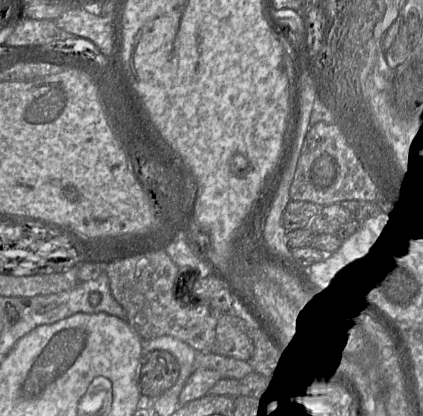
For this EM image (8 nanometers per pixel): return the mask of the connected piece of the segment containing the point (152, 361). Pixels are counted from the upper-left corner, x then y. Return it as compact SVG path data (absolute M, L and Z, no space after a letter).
M154 350L139 367L139 385L142 393L160 396L177 385L182 375L182 362L171 351Z

